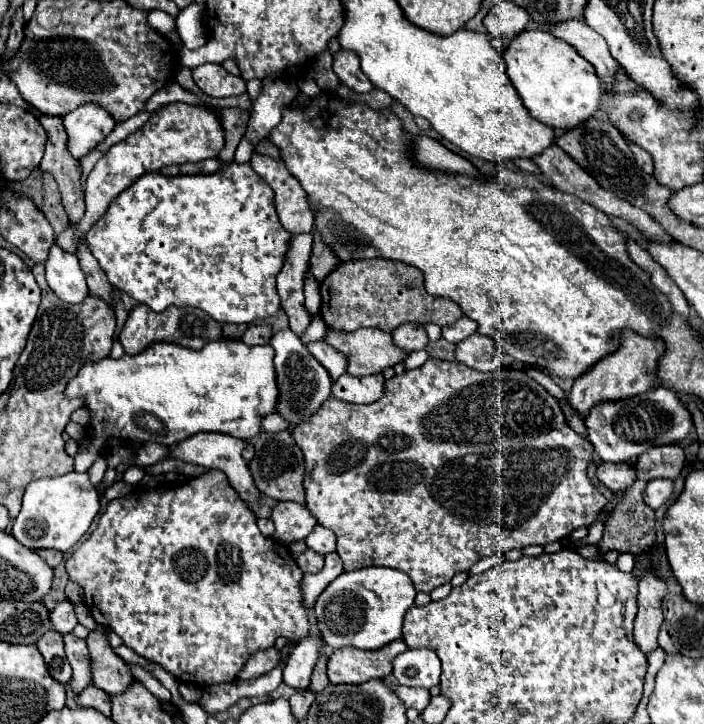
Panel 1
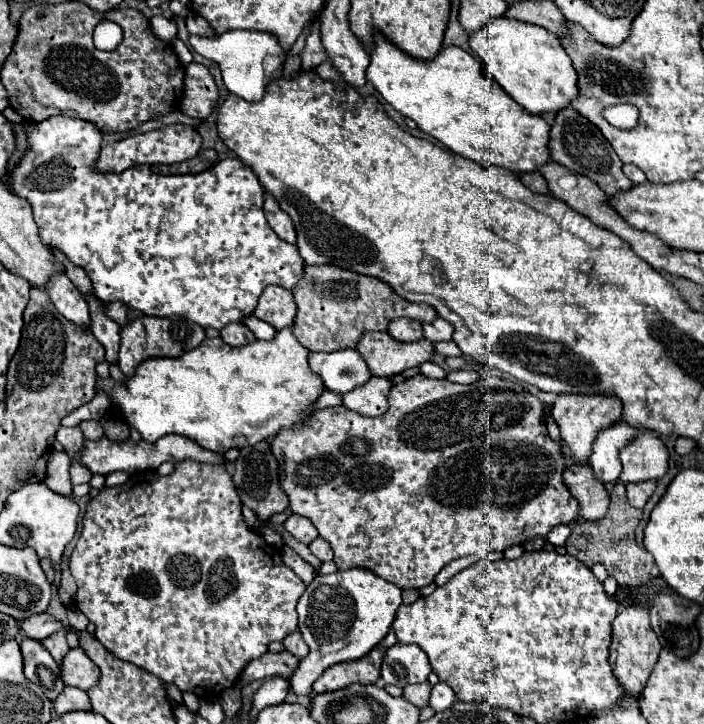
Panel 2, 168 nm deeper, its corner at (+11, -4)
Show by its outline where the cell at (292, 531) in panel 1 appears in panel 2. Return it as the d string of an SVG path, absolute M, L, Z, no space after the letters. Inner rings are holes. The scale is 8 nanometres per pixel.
M291 514L289 520L283 524L285 530L295 538L299 540L301 544L311 544L315 538L319 538L319 532L317 528L303 516L297 516L297 514Z

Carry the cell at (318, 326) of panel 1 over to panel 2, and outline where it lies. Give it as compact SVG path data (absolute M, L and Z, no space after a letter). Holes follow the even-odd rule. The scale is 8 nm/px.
M291 328L277 330L273 340L255 340L237 348L227 346L221 338L205 338L201 346L179 358L149 358L141 362L129 384L99 378L97 388L103 388L111 396L111 414L137 428L145 442L155 442L165 434L179 434L191 438L205 450L225 454L229 448L257 444L269 436L277 436L283 428L293 428L311 418L311 406L323 394L325 384L309 368L307 358L309 350L299 344Z

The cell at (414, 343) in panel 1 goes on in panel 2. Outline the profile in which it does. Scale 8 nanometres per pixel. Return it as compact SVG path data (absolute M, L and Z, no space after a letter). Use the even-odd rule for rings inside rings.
M397 318L389 324L389 332L393 338L401 340L401 342L413 342L419 340L423 336L423 328L421 322L411 320L411 318Z

